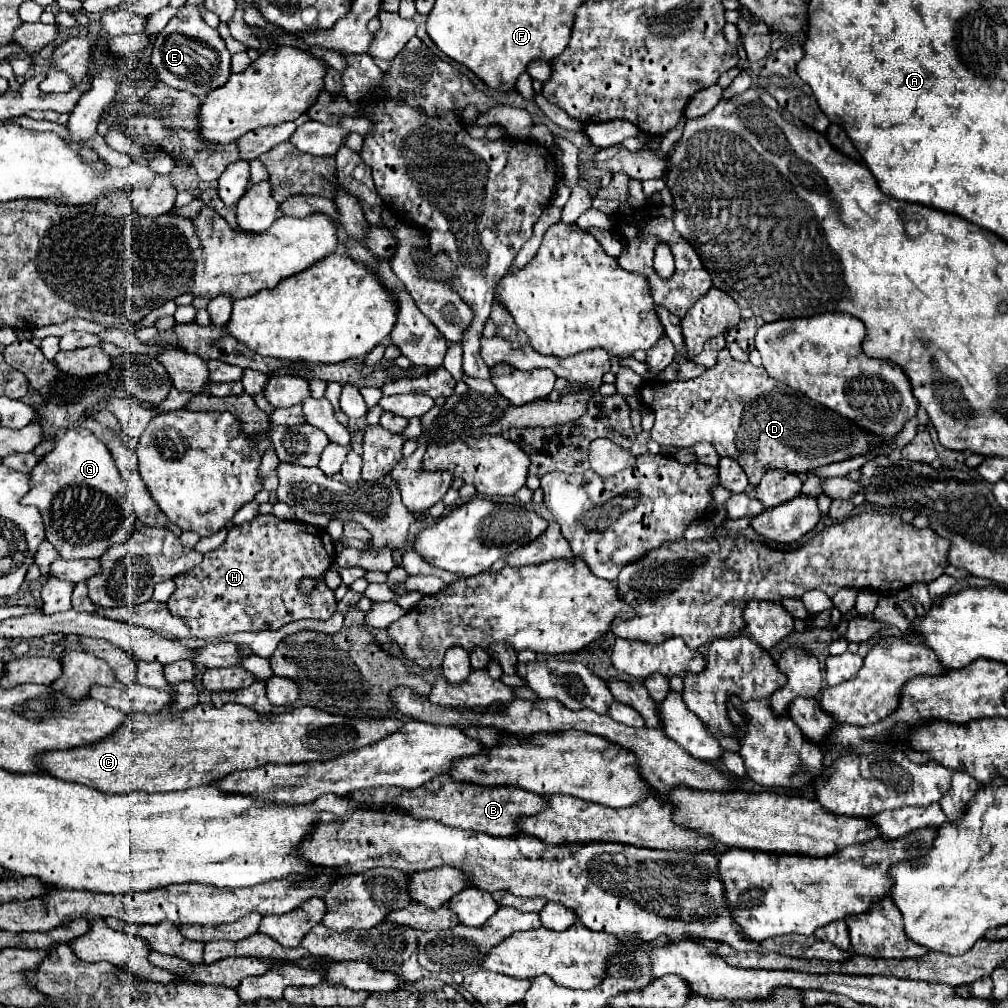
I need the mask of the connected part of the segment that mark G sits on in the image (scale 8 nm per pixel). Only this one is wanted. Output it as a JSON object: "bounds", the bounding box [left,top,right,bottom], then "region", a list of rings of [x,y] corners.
{"bounds":[20,427,136,559],"region":[[[76,427],[56,439],[56,447],[30,471],[30,491],[20,501],[34,505],[42,513],[46,539],[64,559],[98,559],[114,543],[124,543],[134,527],[136,515],[130,507],[128,485],[106,449],[106,445]]]}

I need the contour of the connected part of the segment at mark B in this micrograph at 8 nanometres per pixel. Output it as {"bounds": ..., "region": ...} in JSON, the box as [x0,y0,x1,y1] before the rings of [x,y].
{"bounds":[348,775,546,839],"region":[[[440,775],[430,783],[424,783],[416,789],[398,789],[398,787],[378,787],[370,791],[354,791],[348,799],[358,799],[358,803],[398,803],[398,807],[406,807],[406,815],[414,819],[434,819],[446,823],[450,827],[472,829],[478,833],[486,833],[492,837],[514,839],[520,829],[516,825],[520,815],[540,813],[546,803],[540,795],[530,791],[522,791],[518,787],[478,787],[470,783],[460,783],[450,779],[450,775]]]}

